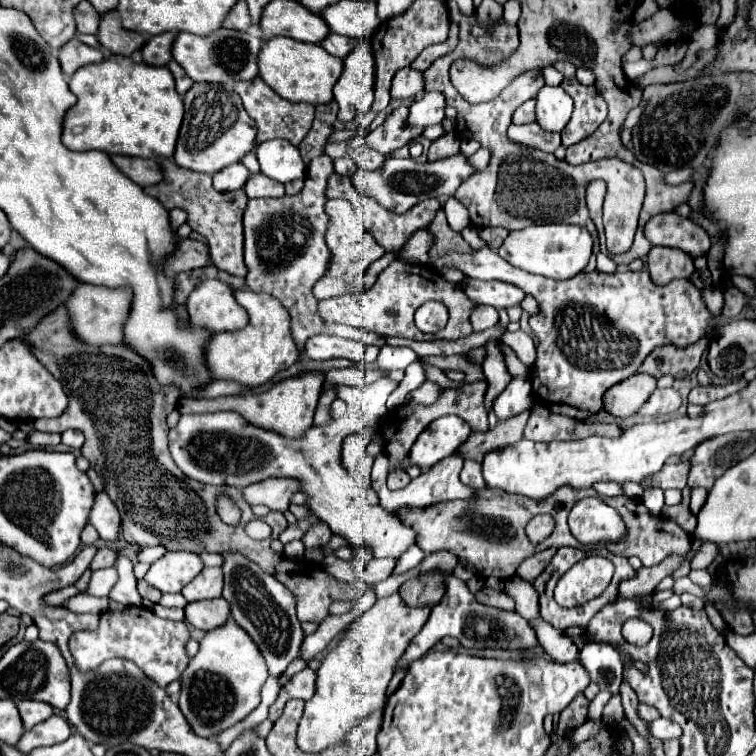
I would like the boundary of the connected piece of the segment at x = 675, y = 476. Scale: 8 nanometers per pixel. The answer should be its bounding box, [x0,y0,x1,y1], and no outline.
[640,463,686,489]

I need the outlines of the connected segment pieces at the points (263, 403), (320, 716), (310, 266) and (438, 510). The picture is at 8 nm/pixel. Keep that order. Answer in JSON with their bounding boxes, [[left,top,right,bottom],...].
[[178,371,324,437],[296,593,430,753],[244,155,332,349],[398,487,591,579]]

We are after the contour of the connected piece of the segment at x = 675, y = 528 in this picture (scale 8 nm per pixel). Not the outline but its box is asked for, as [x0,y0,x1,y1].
[597,497,692,567]

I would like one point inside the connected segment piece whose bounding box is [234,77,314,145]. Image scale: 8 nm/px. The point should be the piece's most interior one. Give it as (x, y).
(275, 117)

